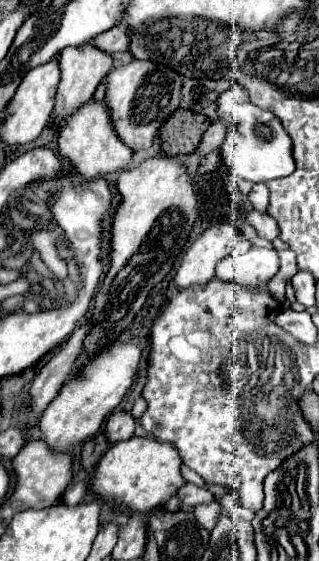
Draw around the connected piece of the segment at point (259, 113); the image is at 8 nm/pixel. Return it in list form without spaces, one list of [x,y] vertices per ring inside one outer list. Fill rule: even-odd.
[[[230,89],[220,93],[216,105],[218,105],[220,121],[226,125],[234,125],[234,127],[230,127],[230,131],[220,147],[222,161],[230,169],[232,175],[238,175],[250,183],[266,183],[270,179],[278,179],[278,177],[286,177],[286,175],[294,173],[292,139],[284,131],[280,119],[274,113],[264,111],[250,101],[238,103],[238,99],[234,99]]]

